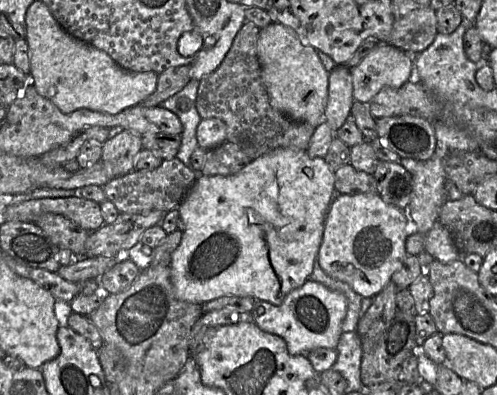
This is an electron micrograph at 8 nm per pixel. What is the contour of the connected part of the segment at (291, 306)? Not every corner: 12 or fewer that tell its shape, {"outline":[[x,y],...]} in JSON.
{"outline":[[307,279],[252,321],[291,355],[336,348],[347,299]]}

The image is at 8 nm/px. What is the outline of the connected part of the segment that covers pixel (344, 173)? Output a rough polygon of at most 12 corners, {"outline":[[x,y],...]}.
{"outline":[[351,164],[335,170],[338,194],[377,193],[370,173]]}

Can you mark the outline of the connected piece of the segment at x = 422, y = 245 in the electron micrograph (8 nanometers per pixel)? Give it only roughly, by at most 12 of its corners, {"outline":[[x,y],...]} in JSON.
{"outline":[[440,221],[426,234],[407,237],[408,255],[425,251],[442,263],[462,256]]}

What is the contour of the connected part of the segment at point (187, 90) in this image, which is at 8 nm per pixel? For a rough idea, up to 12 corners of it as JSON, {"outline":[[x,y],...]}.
{"outline":[[191,79],[160,104],[182,123],[176,158],[188,166],[198,147],[202,119],[196,108],[199,81]]}

